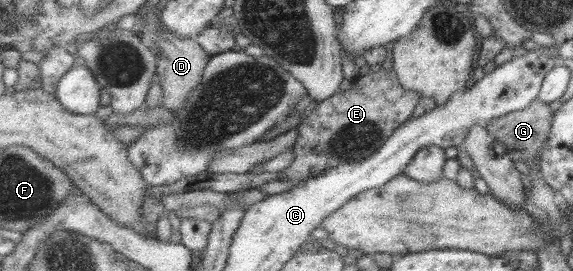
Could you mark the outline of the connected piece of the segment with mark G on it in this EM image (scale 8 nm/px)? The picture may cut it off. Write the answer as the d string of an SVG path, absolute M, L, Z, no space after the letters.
M536 98L524 110L506 113L485 126L492 138L506 144L510 158L526 163L526 160L532 160L532 156L540 155L552 114L548 104Z

